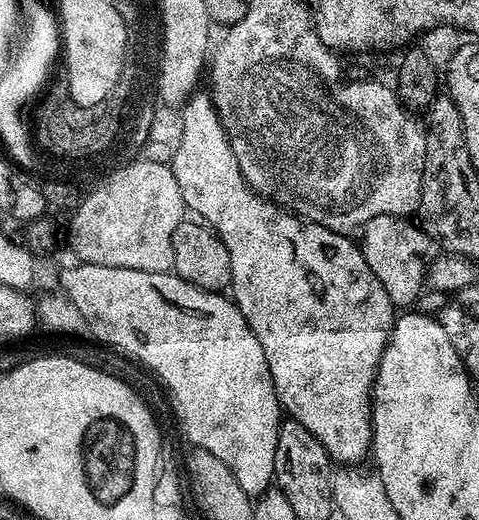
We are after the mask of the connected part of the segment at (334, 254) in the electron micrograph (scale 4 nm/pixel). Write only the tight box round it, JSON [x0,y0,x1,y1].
[170,92,397,464]

